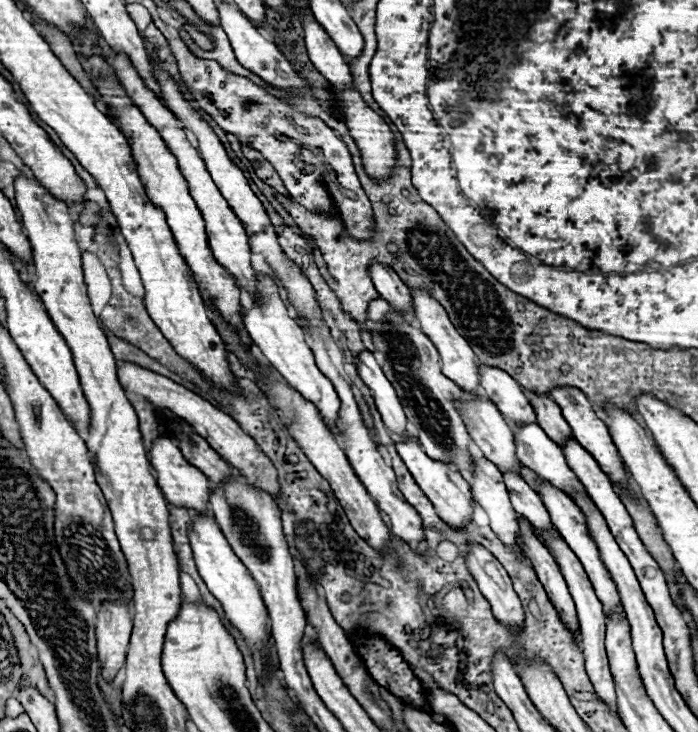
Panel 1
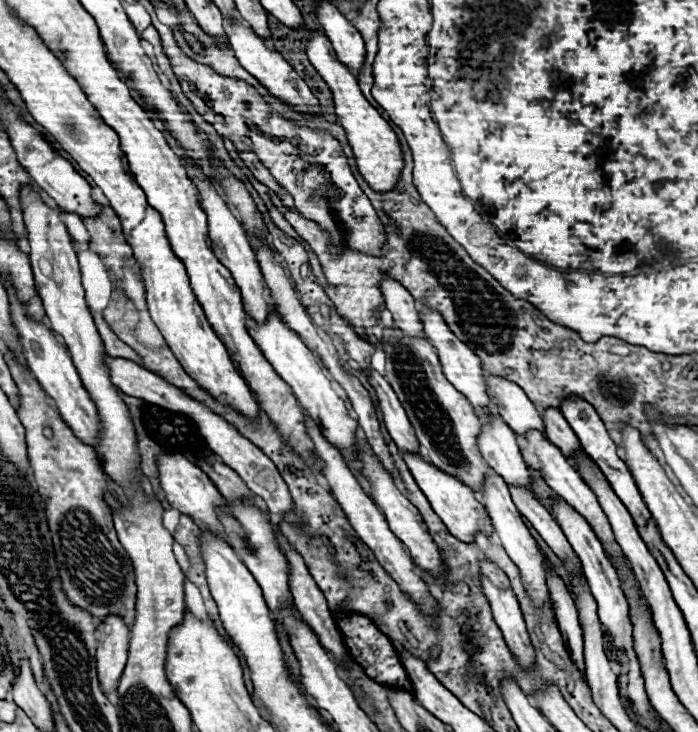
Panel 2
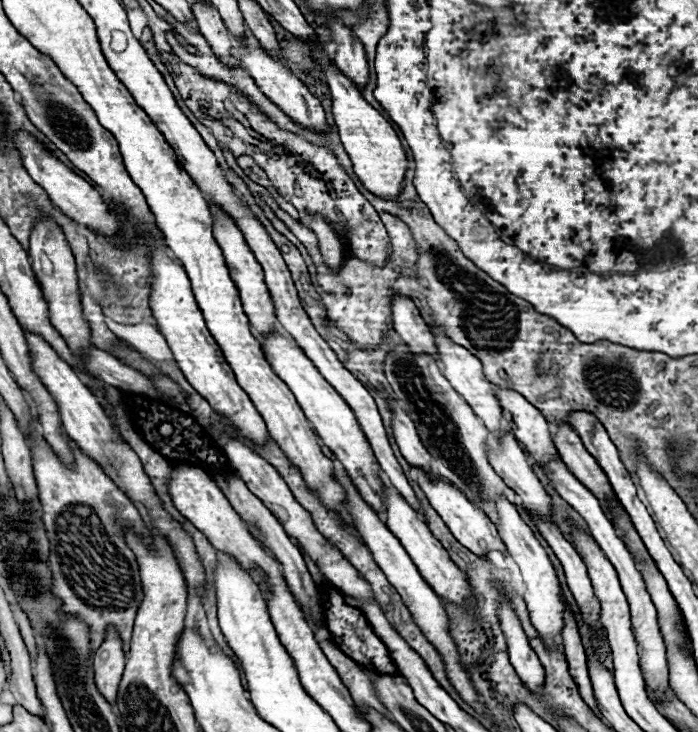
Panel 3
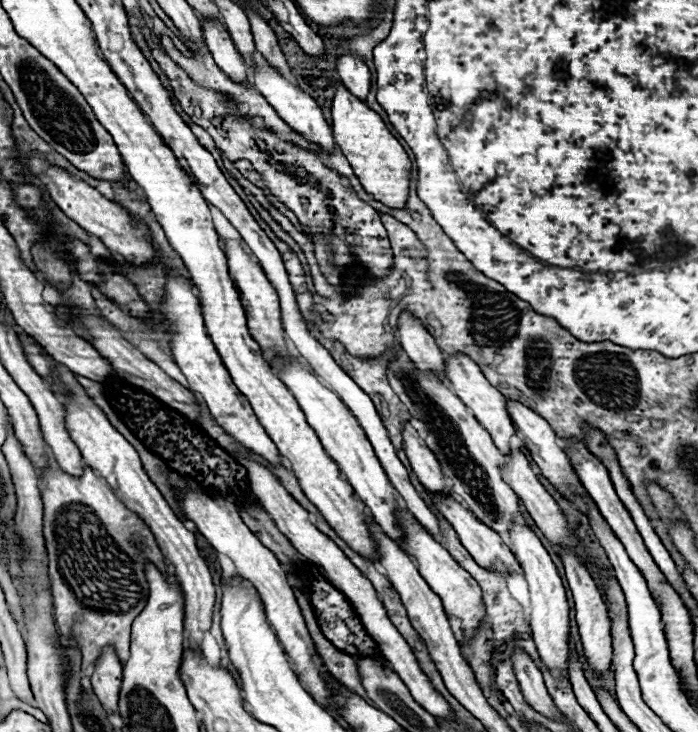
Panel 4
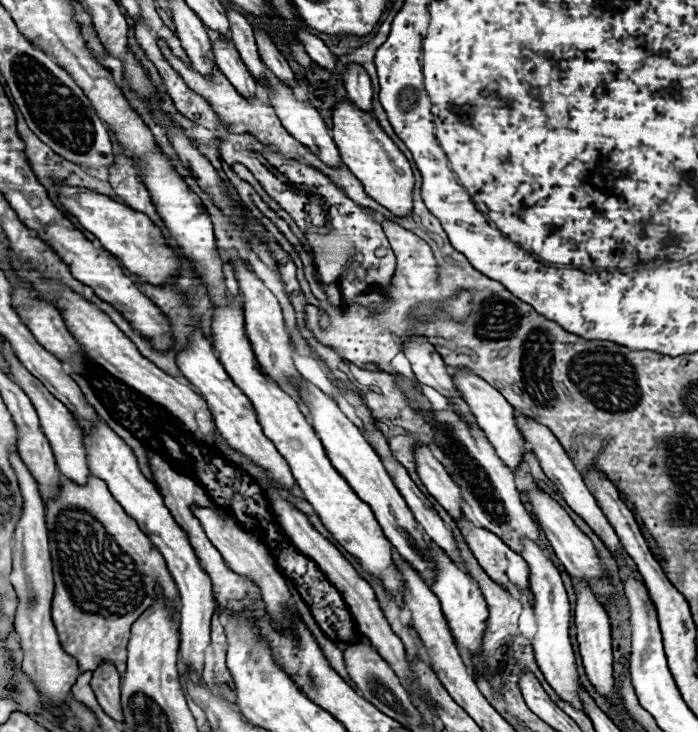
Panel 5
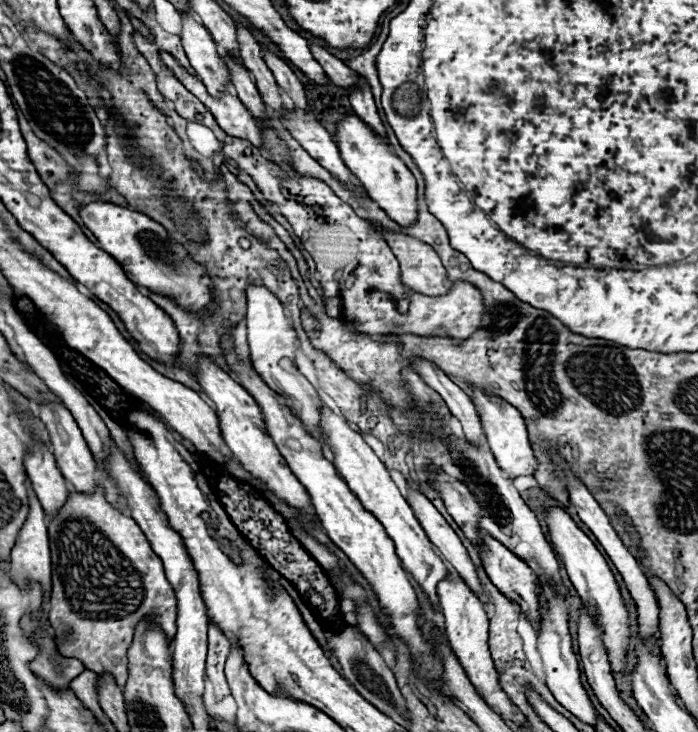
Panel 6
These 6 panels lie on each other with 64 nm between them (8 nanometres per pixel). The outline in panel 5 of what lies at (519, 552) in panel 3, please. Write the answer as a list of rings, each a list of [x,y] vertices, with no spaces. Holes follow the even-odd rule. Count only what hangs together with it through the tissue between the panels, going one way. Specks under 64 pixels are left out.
[[[522,538],[520,556],[528,564],[530,592],[534,596],[534,618],[536,618],[538,632],[534,636],[532,646],[536,652],[536,662],[538,662],[540,670],[544,672],[548,684],[558,692],[558,696],[562,696],[564,700],[574,704],[574,708],[582,708],[582,702],[578,700],[578,672],[574,666],[576,658],[574,658],[574,650],[572,650],[572,642],[570,642],[570,634],[568,634],[570,604],[568,604],[568,596],[564,592],[560,572],[552,564],[552,560],[546,556],[546,552],[530,538]]]

